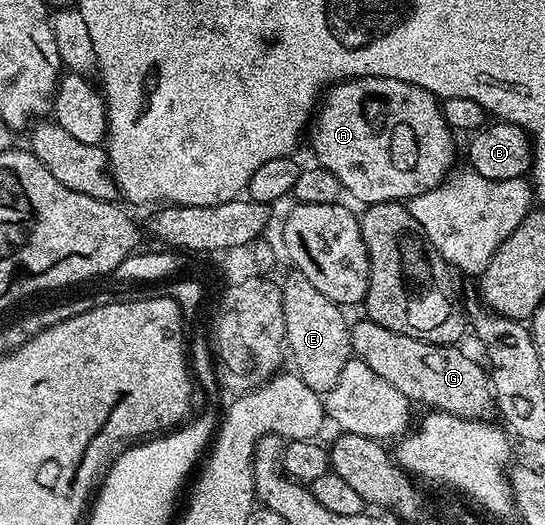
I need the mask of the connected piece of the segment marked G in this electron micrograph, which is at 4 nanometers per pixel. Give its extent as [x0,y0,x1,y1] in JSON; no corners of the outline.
[350,318,495,419]

